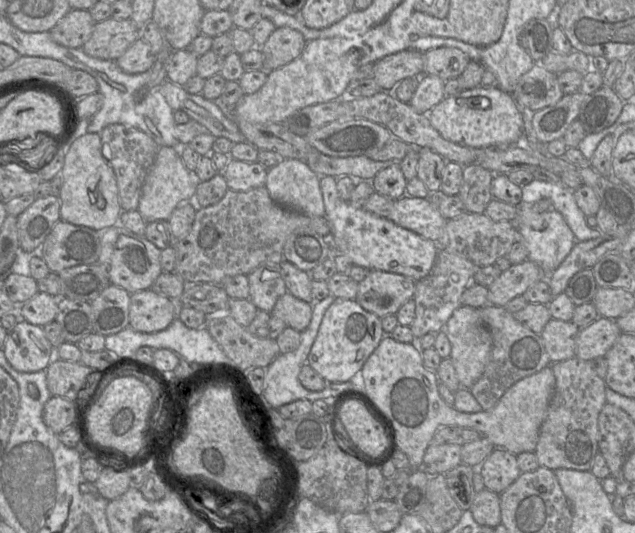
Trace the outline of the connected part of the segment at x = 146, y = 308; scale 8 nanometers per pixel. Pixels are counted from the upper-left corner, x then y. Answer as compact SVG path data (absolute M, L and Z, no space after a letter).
M151 288L130 294L129 327L152 333L164 330L177 317L178 303Z

